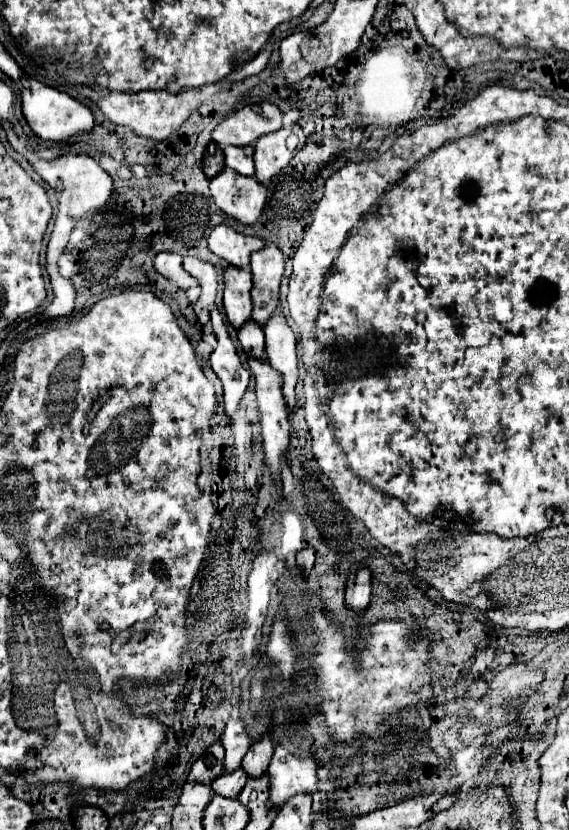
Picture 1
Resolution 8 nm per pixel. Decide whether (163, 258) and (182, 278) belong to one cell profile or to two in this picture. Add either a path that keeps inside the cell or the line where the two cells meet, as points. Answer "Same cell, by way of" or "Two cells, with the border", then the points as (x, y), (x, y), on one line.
Same cell, by way of (171, 266)

